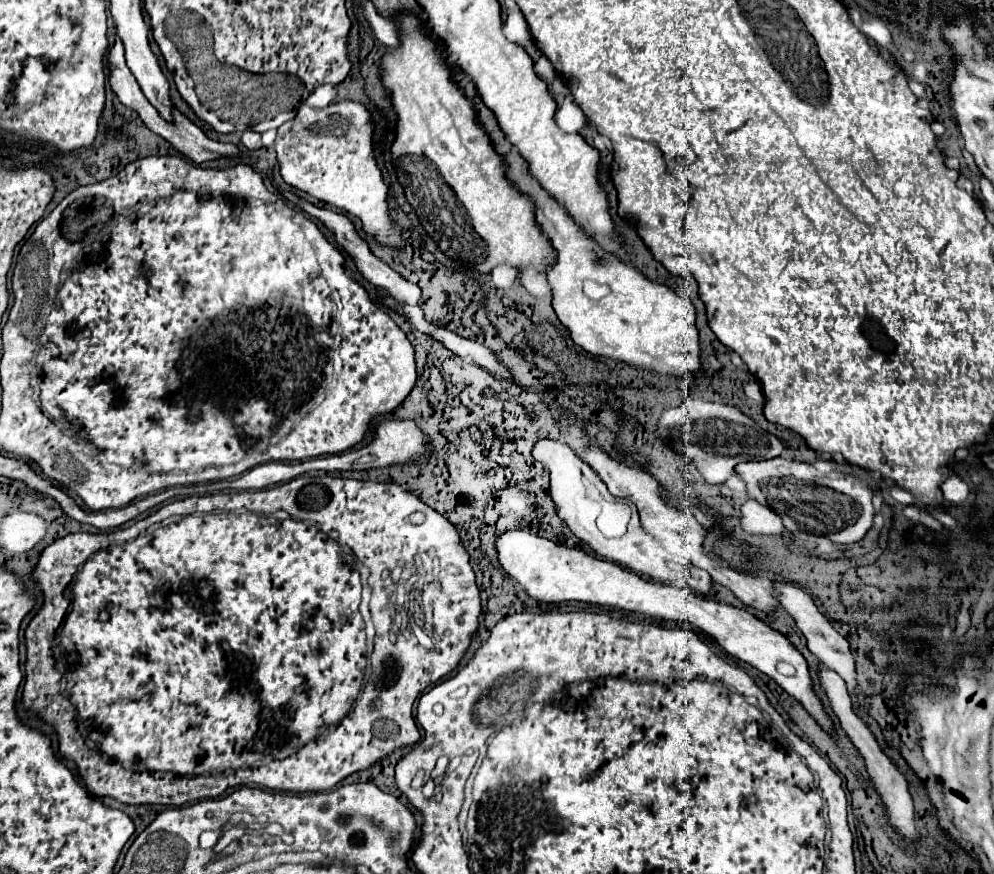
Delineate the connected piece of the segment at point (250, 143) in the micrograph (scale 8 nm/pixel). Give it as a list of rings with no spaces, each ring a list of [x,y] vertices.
[[[245,131],[243,137],[241,137],[241,143],[243,143],[247,149],[259,149],[259,147],[261,147],[261,135],[255,133],[255,131]]]

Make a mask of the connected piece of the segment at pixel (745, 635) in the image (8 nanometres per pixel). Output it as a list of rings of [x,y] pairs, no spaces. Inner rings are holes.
[[[529,531],[503,533],[497,539],[497,553],[499,553],[501,567],[517,583],[523,585],[527,595],[539,601],[545,601],[545,603],[587,601],[587,603],[643,613],[653,619],[685,621],[701,629],[703,633],[713,637],[731,657],[737,657],[757,667],[761,673],[769,675],[777,685],[781,685],[791,697],[801,701],[801,705],[807,709],[807,713],[811,713],[811,717],[819,723],[819,727],[823,727],[825,733],[835,731],[831,717],[825,713],[825,707],[813,689],[813,681],[811,681],[809,665],[805,657],[797,651],[797,647],[793,647],[793,643],[785,635],[771,629],[749,611],[719,603],[709,597],[701,597],[693,593],[689,587],[677,589],[671,585],[645,581],[633,571],[627,571],[617,563],[597,559],[593,555],[587,555],[581,549],[569,549],[569,547],[557,545]]]

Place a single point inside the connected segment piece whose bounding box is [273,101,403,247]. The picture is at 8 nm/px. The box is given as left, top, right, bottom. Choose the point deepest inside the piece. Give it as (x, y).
(328, 152)

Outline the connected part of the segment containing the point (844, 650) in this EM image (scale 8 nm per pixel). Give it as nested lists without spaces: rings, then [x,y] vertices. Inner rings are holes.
[[[781,579],[781,581],[773,581],[773,587],[775,587],[775,593],[777,593],[777,597],[779,597],[783,609],[797,621],[797,627],[799,627],[801,633],[805,635],[809,651],[811,651],[823,665],[827,665],[827,669],[835,671],[835,673],[845,681],[847,691],[849,691],[851,701],[853,701],[853,709],[859,711],[859,701],[857,701],[857,693],[855,693],[855,689],[857,689],[857,667],[855,667],[855,657],[853,657],[853,653],[851,653],[849,641],[847,641],[843,635],[839,635],[839,633],[831,627],[831,623],[819,613],[819,609],[817,609],[817,605],[813,603],[811,595],[807,595],[803,589],[799,589],[797,585],[787,583],[787,581],[783,581],[783,579]]]

